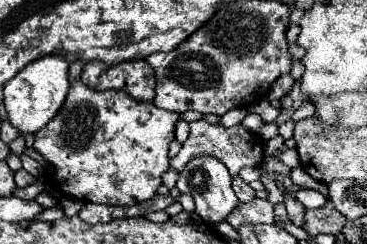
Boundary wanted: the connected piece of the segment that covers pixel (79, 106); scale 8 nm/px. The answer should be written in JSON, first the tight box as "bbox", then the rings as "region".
{"bbox":[34,79,180,207],"region":[[[80,79],[70,83],[66,103],[58,117],[54,117],[38,135],[34,135],[34,149],[54,167],[54,179],[64,195],[72,195],[80,201],[104,203],[114,207],[136,205],[156,195],[162,185],[162,175],[170,167],[168,145],[174,141],[174,129],[180,113],[170,113],[128,97],[124,91],[94,91]]]}

